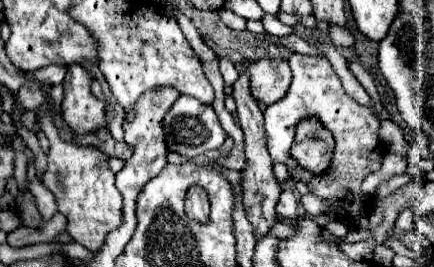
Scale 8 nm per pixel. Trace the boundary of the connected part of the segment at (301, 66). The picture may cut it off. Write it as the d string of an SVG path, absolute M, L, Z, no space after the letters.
M292 53L290 59L292 69L292 85L284 99L280 99L276 105L266 107L264 111L264 133L268 143L268 153L273 163L286 163L290 156L291 145L294 141L294 127L304 117L318 117L324 127L328 127L334 133L336 149L332 165L321 173L315 175L307 183L314 195L332 199L336 205L336 213L330 213L330 217L338 217L346 223L352 223L350 217L364 211L364 195L360 189L360 183L364 175L376 171L382 163L382 151L380 151L380 139L378 139L378 119L368 109L358 105L352 97L348 97L342 89L342 83L338 75L334 73L332 65L324 57L310 57L310 55L298 55Z

